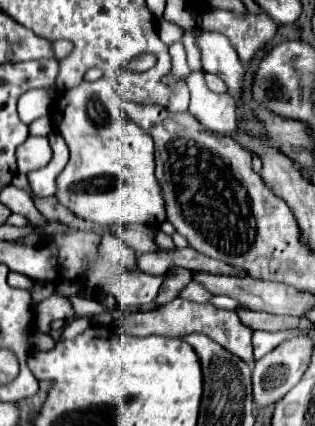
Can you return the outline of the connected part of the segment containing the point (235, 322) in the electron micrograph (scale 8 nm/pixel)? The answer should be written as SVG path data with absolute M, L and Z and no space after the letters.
M175 299L159 309L147 311L147 313L133 313L127 315L121 321L121 327L125 329L125 333L135 335L135 337L147 337L147 335L165 335L165 337L185 337L189 333L203 333L207 337L211 337L213 341L217 341L221 347L225 347L227 351L239 355L239 359L243 359L245 363L253 363L253 347L251 347L251 335L253 331L241 323L241 319L237 317L235 311L227 311L227 309L217 309L211 303L195 303L195 301L187 301L187 299Z

